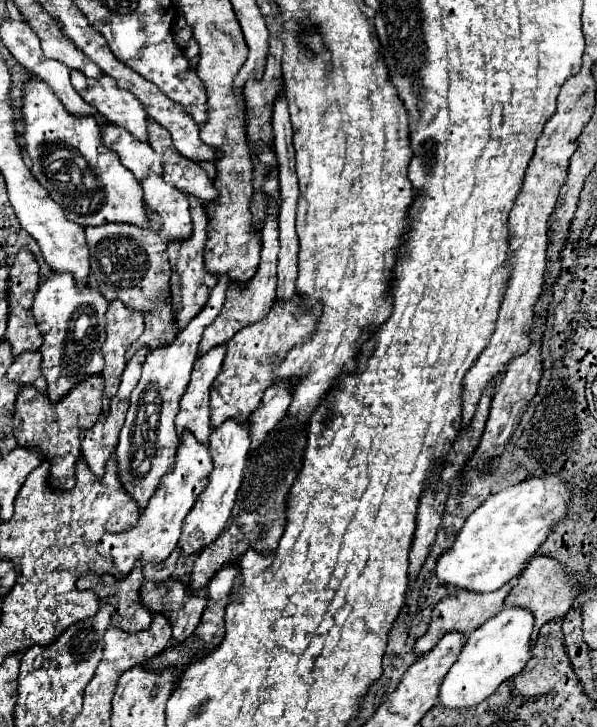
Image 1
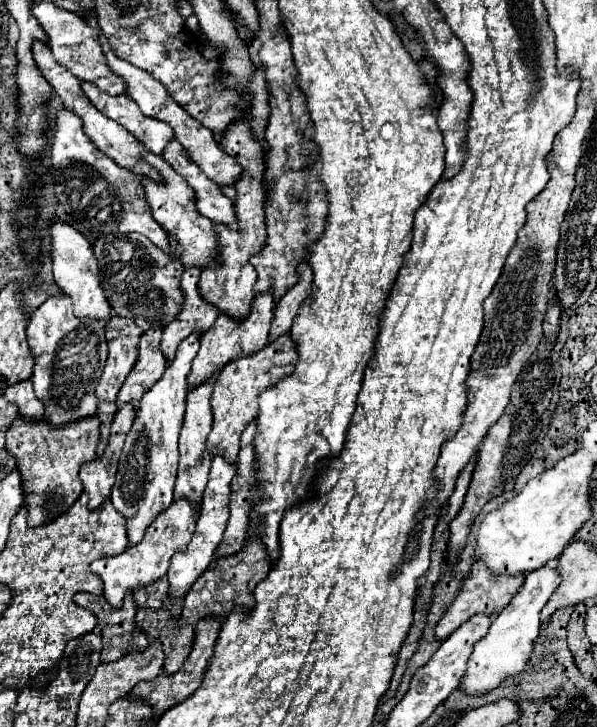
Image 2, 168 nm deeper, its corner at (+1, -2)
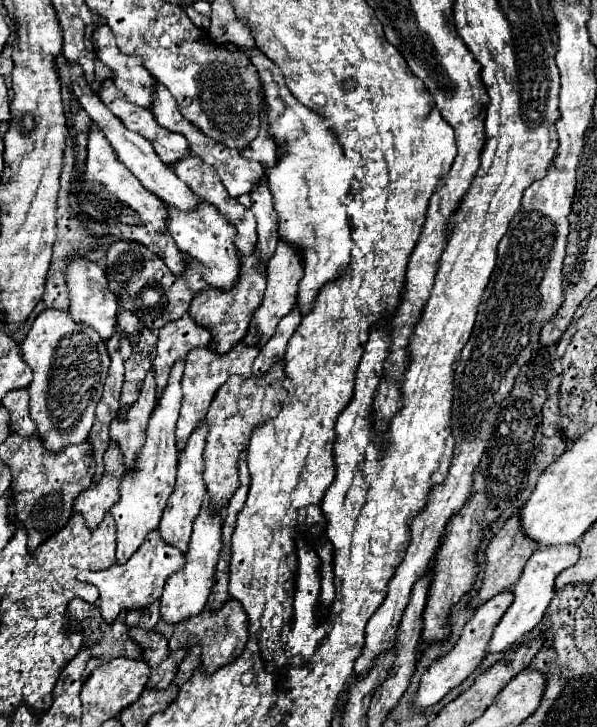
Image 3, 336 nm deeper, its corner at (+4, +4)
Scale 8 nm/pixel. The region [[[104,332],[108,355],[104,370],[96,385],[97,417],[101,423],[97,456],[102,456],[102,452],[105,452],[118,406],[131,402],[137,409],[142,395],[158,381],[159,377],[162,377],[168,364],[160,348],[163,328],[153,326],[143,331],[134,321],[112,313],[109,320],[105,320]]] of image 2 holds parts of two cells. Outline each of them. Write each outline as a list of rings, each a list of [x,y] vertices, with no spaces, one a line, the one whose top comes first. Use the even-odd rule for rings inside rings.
[[[112,313],[109,320],[105,320],[104,332],[107,341],[108,355],[104,370],[102,370],[102,375],[96,385],[97,417],[99,417],[101,423],[100,440],[96,450],[97,456],[102,456],[102,452],[105,452],[105,447],[111,434],[114,415],[118,408],[118,392],[123,385],[123,381],[126,380],[126,376],[130,373],[132,366],[134,366],[143,329],[138,328],[138,325],[136,325],[134,321],[126,317],[116,316]]]
[[[157,326],[143,331],[134,366],[119,389],[118,406],[131,402],[137,409],[142,395],[162,377],[168,364],[160,348],[162,335],[163,328]]]

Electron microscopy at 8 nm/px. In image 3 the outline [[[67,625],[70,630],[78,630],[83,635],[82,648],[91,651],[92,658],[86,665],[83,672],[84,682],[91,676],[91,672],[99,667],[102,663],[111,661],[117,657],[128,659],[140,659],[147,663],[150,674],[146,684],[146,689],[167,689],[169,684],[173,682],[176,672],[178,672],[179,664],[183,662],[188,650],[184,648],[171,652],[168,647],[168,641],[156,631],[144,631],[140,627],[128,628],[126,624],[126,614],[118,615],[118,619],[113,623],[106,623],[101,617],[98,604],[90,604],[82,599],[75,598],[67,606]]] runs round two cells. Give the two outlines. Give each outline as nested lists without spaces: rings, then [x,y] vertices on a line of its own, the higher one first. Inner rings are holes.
[[[75,598],[67,606],[67,625],[70,630],[78,630],[83,635],[82,648],[87,648],[91,651],[92,658],[86,665],[85,672],[83,672],[84,682],[91,676],[91,672],[99,667],[102,663],[111,661],[117,657],[128,659],[140,659],[142,650],[139,645],[133,642],[129,637],[128,626],[126,624],[126,614],[118,615],[118,619],[113,623],[106,623],[101,617],[98,604],[90,604],[82,599]]]
[[[140,627],[128,628],[129,637],[142,650],[140,660],[147,663],[150,674],[146,689],[167,689],[173,682],[179,664],[183,662],[188,650],[184,648],[171,652],[168,641],[156,631],[144,631]]]

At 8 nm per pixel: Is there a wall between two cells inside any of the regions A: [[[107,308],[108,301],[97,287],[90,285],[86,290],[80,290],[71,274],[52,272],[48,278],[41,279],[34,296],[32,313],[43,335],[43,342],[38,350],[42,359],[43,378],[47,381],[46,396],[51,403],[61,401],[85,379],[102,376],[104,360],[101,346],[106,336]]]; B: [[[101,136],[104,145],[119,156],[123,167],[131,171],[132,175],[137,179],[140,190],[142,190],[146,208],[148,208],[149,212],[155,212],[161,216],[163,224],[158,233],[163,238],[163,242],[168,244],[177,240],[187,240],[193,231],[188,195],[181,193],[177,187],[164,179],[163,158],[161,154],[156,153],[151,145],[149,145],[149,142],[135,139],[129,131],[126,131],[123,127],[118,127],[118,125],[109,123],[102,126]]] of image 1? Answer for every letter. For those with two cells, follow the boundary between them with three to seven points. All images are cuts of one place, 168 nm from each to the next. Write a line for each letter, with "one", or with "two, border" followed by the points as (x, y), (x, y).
A: one
B: one

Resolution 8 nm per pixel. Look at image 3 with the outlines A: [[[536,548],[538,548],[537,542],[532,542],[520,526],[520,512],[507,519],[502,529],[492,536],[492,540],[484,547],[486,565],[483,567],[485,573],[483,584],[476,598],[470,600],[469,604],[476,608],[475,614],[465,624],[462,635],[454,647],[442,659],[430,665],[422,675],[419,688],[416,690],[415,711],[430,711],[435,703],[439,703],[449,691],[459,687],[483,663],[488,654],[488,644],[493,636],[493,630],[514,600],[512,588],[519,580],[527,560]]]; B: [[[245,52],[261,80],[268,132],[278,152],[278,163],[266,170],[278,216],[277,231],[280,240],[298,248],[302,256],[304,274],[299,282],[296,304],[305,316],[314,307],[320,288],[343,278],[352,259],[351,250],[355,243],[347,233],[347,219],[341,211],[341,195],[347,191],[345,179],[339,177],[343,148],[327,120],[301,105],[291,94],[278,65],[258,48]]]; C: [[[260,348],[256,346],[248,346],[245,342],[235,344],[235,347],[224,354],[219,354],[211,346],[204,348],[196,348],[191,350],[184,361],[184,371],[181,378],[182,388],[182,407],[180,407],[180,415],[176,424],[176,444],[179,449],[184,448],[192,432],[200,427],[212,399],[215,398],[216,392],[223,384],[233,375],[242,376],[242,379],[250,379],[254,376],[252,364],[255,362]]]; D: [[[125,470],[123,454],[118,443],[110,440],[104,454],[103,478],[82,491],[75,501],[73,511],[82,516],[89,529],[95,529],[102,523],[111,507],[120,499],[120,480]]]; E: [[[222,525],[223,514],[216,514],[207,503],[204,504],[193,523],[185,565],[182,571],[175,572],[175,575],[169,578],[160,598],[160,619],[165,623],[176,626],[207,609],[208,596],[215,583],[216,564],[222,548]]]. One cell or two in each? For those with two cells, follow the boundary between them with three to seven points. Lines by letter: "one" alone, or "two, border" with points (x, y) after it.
A: two, border (511, 589), (502, 590), (475, 607)
B: one
C: one
D: one
E: one

